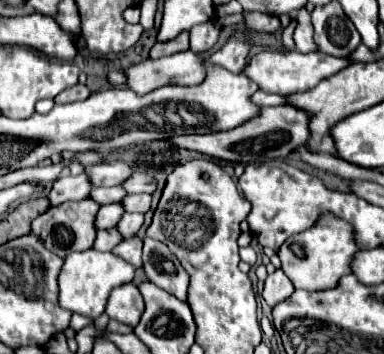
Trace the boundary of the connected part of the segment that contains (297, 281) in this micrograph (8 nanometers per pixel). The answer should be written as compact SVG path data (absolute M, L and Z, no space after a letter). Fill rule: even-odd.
M321 216L313 228L299 232L297 236L289 236L279 250L281 268L289 276L295 288L305 290L325 290L337 286L337 280L343 274L351 272L353 256L357 254L357 244L353 236L353 228L345 224L345 220L337 220L337 216Z

